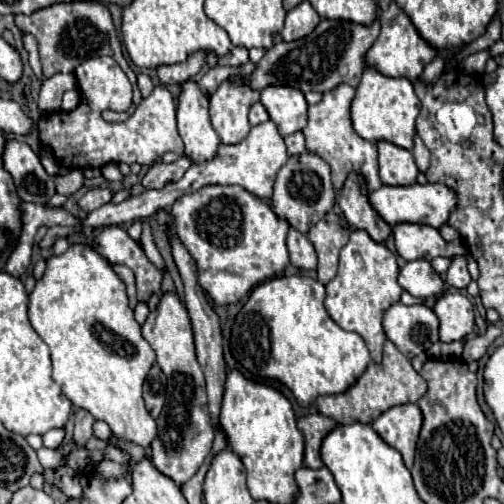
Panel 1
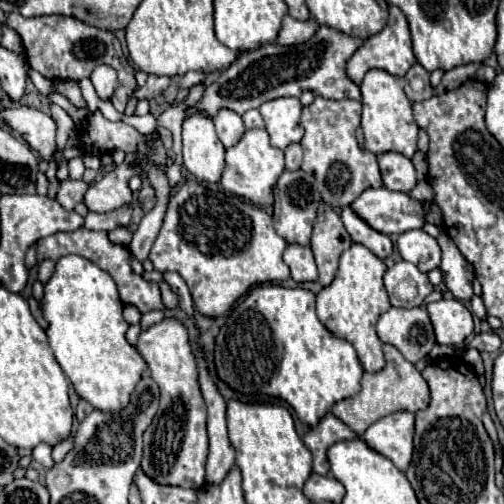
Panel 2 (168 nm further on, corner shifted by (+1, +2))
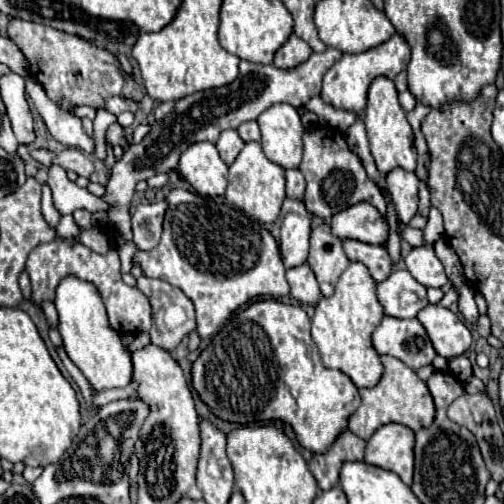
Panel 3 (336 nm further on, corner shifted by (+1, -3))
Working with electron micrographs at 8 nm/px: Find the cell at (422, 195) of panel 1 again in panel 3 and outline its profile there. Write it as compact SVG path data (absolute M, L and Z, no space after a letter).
M359 202L337 212L331 220L331 230L341 240L355 238L367 244L385 244L391 232L389 222L371 202Z

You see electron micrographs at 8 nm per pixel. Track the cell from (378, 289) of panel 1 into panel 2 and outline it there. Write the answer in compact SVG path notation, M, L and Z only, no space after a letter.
M351 245L339 259L339 271L337 271L333 283L323 287L317 293L319 321L335 337L349 341L355 347L357 357L367 373L377 373L379 369L385 367L381 341L375 333L375 323L377 323L379 315L383 315L391 307L385 285L383 285L385 271L387 271L385 263L379 257L375 257L369 249L365 249L363 245Z

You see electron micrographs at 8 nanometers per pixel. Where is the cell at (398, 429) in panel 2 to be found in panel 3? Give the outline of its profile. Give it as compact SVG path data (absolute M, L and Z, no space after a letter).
M385 424L369 440L365 462L395 472L407 486L413 480L415 434L403 424Z

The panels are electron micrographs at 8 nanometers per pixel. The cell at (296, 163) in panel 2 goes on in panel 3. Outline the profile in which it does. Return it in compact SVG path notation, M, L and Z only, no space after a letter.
M287 168L285 170L285 178L287 178L287 194L291 198L303 198L303 190L305 190L305 178L297 168Z

